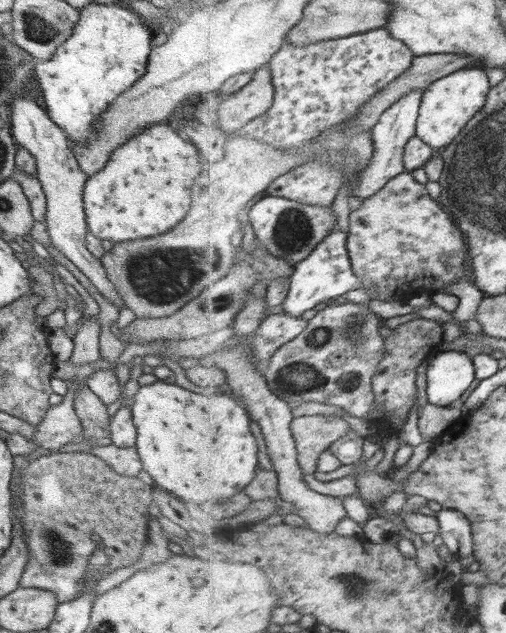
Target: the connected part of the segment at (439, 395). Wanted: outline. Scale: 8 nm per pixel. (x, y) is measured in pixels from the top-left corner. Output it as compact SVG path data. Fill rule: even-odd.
M439 351L426 371L428 402L447 406L459 400L477 378L473 356L461 351Z

